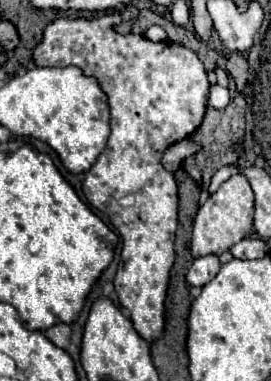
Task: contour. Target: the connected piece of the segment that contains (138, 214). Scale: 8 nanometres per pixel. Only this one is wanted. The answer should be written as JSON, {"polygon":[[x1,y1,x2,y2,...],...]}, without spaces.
{"polygon":[[100,16,100,18,94,18,94,20,84,20,84,18,78,18,78,20,70,20,70,18,58,18,54,22,50,22,46,28,44,28,44,36,42,36,42,42,34,48,34,62,36,66,78,66,84,76,94,76,102,88,102,92,108,96,108,106,110,106,110,138,108,138,108,144,104,148,104,152,98,156,98,160,94,162,94,166,86,172,86,178,82,182,82,192,88,200,88,204,96,210,100,210,104,216,108,216,108,222,112,224,112,228,120,234,122,238,122,254,120,254,120,266,116,270,116,278,114,278,114,288,118,292,118,300,124,308,130,310,130,318,134,322,134,328,136,332,146,340,146,342,152,342,156,340,160,334,162,334,162,328,164,328,164,300,166,300,166,288,168,288,168,274,170,274,170,268,174,264,174,232,176,232,176,226,178,226,178,186,176,186,176,180,174,180,174,174,168,172,164,166,162,166,162,154,176,142,188,138,190,134,194,134,200,124,202,124,202,118,204,118,204,112,206,112,206,102,208,102,208,90,210,90,210,84,208,84,208,76,206,76,206,70,198,58,196,52,192,52,190,48,182,46,182,44,174,44,174,42,152,42,148,40,146,36,136,36,136,34,118,34,110,24,108,24,108,16]]}

